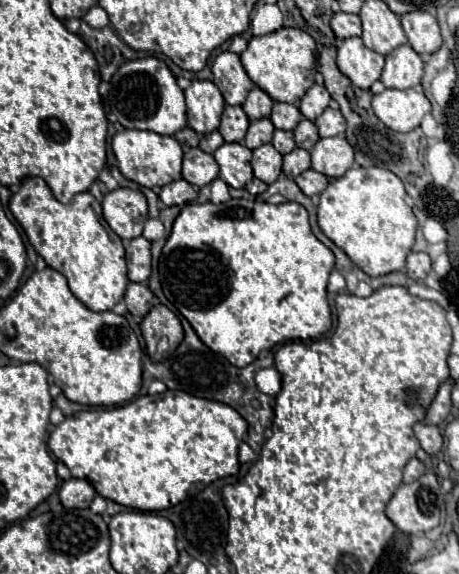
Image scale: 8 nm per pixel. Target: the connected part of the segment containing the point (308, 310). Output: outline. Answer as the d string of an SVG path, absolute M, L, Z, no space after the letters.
M232 198L224 204L186 204L168 236L158 272L166 298L194 326L196 334L218 350L232 366L248 366L262 350L290 340L310 340L332 326L327 284L334 254L310 230L308 212L298 202L268 204L246 198Z

